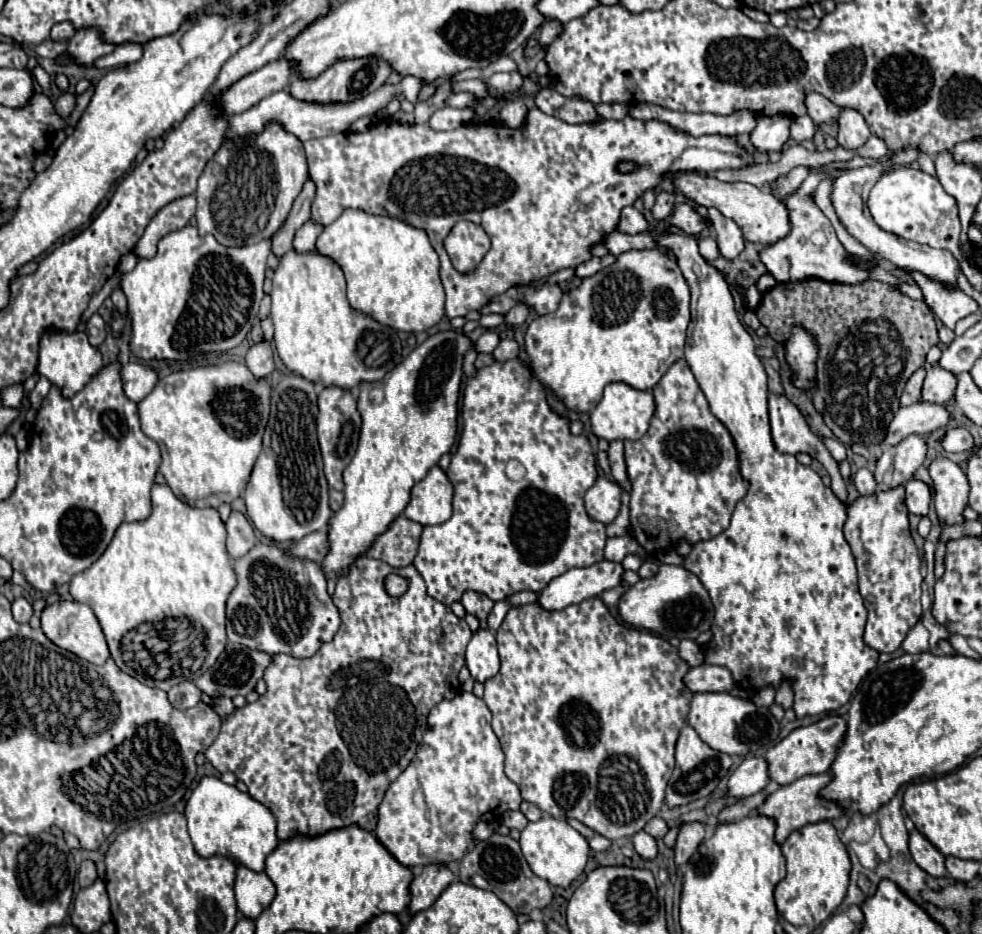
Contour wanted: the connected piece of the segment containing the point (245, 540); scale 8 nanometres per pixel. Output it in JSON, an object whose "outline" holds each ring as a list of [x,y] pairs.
{"outline":[[[240,512],[230,514],[230,518],[226,522],[226,530],[228,530],[226,550],[232,560],[242,558],[242,554],[246,554],[246,550],[250,550],[250,546],[256,544],[254,530],[252,530],[250,522]]]}

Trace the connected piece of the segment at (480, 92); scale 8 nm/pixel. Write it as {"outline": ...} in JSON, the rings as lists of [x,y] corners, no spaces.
{"outline":[[[465,80],[454,85],[452,93],[470,92],[477,97],[484,98],[487,96],[486,83],[483,80]]]}

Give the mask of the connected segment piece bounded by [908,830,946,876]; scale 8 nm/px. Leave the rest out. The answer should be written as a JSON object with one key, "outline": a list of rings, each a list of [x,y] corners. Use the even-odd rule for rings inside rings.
{"outline":[[[918,830],[910,832],[910,854],[914,858],[914,862],[926,870],[930,876],[946,876],[946,868],[944,868],[944,856],[928,842],[928,838],[924,834],[920,834]]]}

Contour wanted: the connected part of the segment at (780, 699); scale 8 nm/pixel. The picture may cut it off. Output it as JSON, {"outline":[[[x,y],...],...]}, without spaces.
{"outline":[[[784,682],[784,684],[778,688],[778,692],[776,692],[776,702],[778,702],[784,710],[792,708],[792,704],[794,704],[794,696],[792,696],[792,688],[790,688],[788,682]]]}

